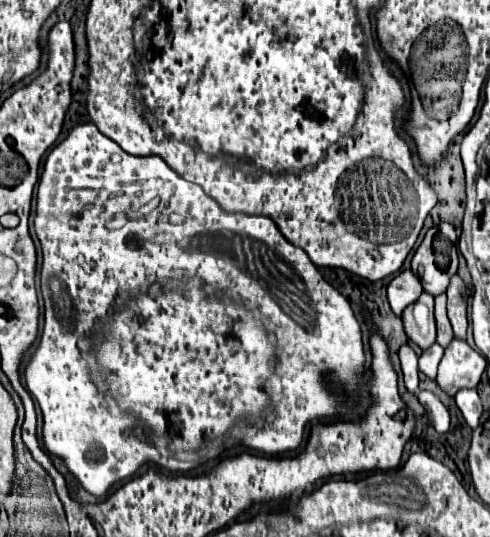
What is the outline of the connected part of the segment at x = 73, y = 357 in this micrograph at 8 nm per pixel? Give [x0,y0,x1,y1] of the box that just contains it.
[25,123,365,497]

